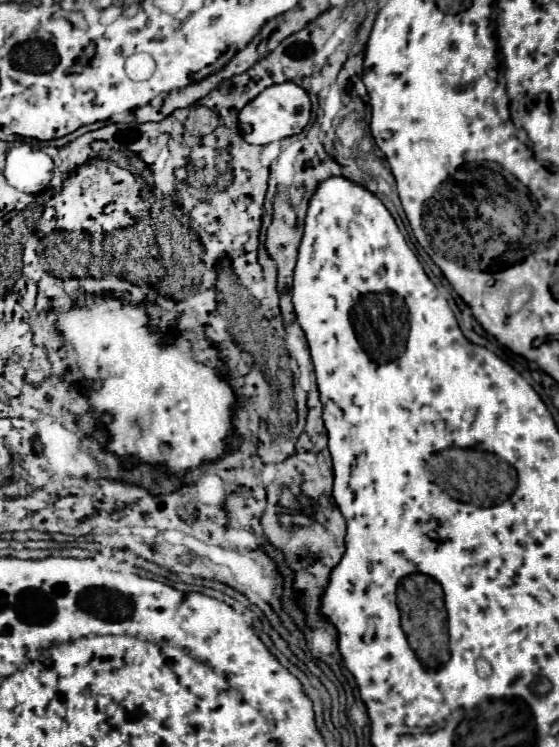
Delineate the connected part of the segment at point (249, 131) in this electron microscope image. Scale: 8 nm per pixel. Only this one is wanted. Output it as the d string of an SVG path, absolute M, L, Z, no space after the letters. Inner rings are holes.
M293 82L275 84L265 88L257 98L253 98L249 104L245 104L239 110L239 132L245 142L263 146L263 144L299 134L307 126L309 114L311 114L311 102L303 88L299 88Z

